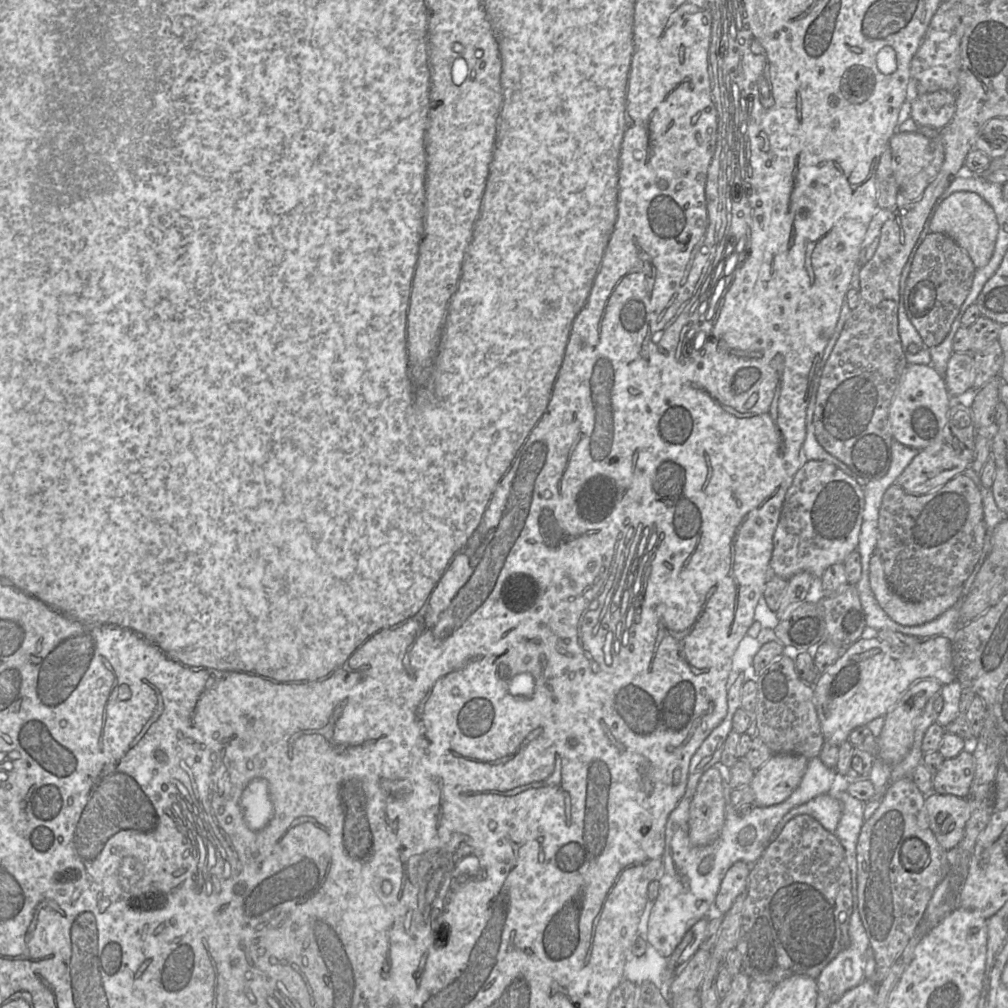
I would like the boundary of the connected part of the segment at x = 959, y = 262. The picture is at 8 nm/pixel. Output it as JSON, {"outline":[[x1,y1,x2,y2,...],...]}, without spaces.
{"outline":[[929,233,915,252,905,288,906,313,928,347,942,343,970,293,976,267,951,237]]}

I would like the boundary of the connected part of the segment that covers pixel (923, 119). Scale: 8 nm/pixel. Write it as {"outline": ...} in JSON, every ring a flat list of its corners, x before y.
{"outline":[[939,90,919,94,911,102,910,118,918,125,940,130,955,113,955,93]]}

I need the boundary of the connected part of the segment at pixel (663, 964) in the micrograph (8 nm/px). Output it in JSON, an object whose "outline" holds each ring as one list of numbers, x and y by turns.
{"outline":[[648,943,645,953,641,957,628,952,623,970,624,979,637,986,649,981,655,984,663,996,669,1000,672,978,667,971,667,958]]}

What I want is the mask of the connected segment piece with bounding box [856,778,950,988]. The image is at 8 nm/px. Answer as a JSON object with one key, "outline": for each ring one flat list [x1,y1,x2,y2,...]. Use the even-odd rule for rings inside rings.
{"outline":[[903,778,889,784,873,816,864,822,856,846,857,908,873,950,876,969,876,988,885,979,891,967,901,956,922,921,928,903,937,885,950,872,946,850,939,844,929,827,925,810,926,796,912,778],[918,838,928,848,928,864,921,870,907,870,901,864,901,849,905,841]]}

